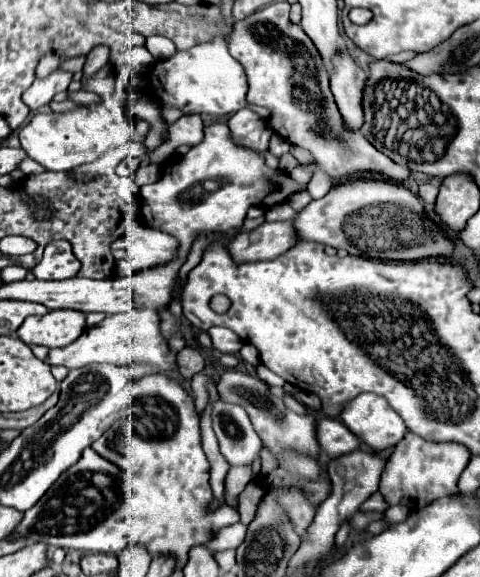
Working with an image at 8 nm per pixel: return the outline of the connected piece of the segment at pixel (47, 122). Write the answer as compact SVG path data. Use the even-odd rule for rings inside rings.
M117 91L115 95L103 99L101 105L77 107L67 113L37 113L21 131L19 141L29 157L39 161L45 169L67 171L83 163L93 163L105 151L115 149L129 141L129 119L123 113L125 93Z

